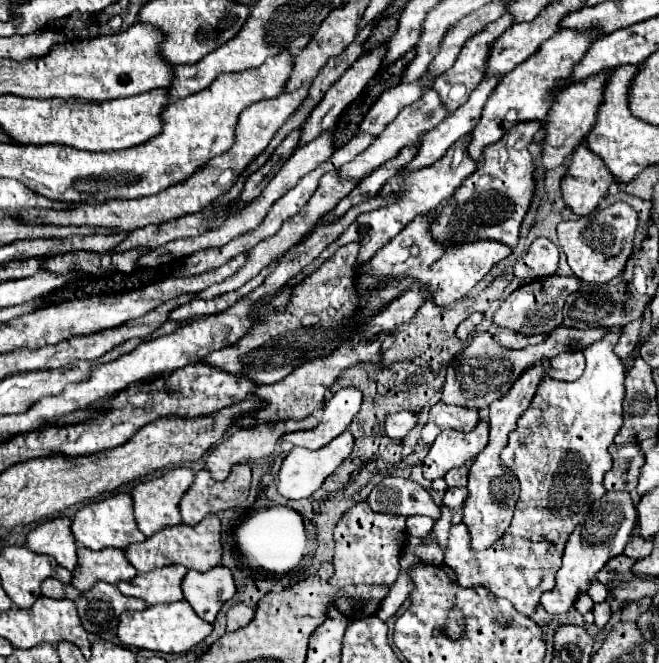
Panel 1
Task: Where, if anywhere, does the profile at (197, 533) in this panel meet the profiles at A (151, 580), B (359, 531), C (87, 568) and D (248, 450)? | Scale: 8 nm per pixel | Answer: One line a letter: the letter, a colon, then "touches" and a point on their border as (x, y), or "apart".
A: touches (165, 566)
B: apart
C: touches (129, 562)
D: apart

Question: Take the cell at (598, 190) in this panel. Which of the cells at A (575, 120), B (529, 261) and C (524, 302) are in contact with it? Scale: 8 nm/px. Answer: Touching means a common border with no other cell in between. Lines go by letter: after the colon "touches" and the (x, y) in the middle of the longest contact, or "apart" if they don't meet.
A: touches (574, 151)
B: apart
C: apart

